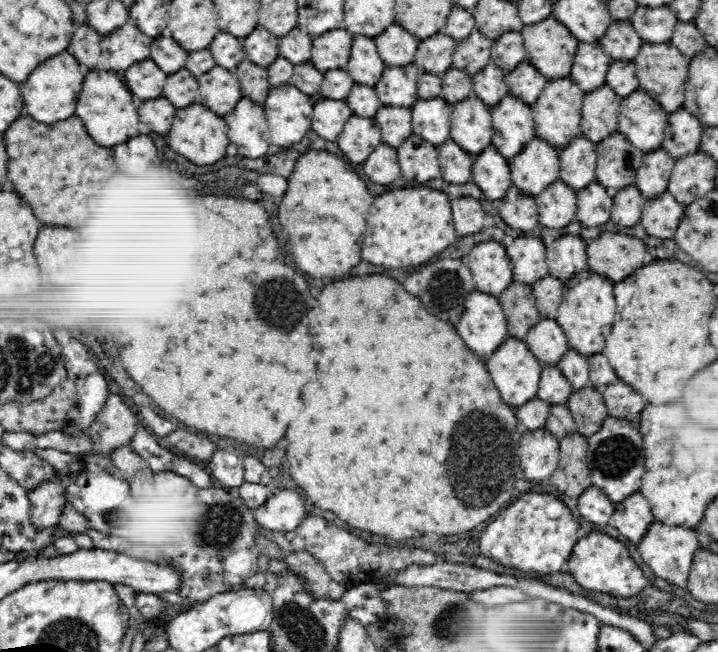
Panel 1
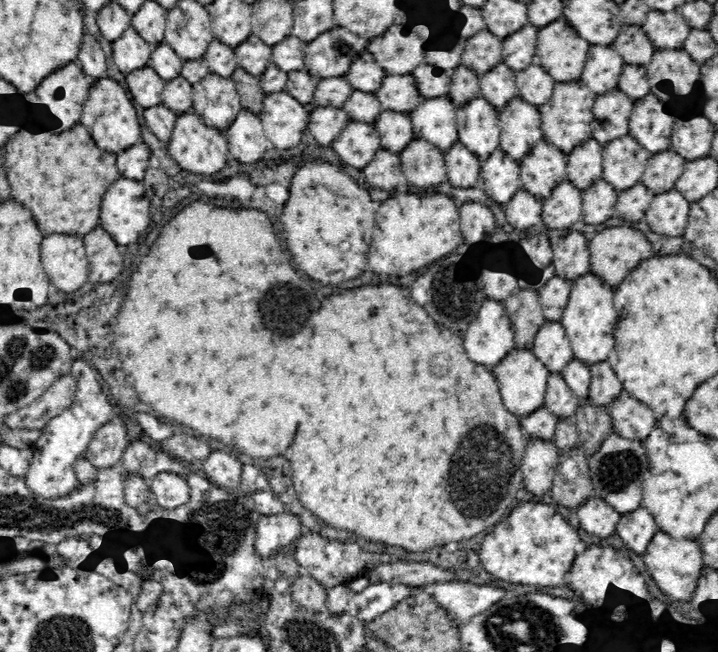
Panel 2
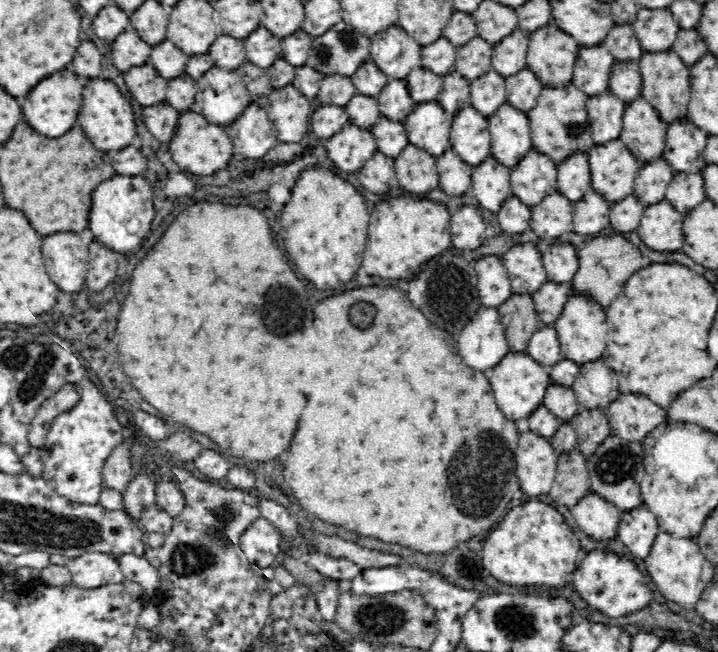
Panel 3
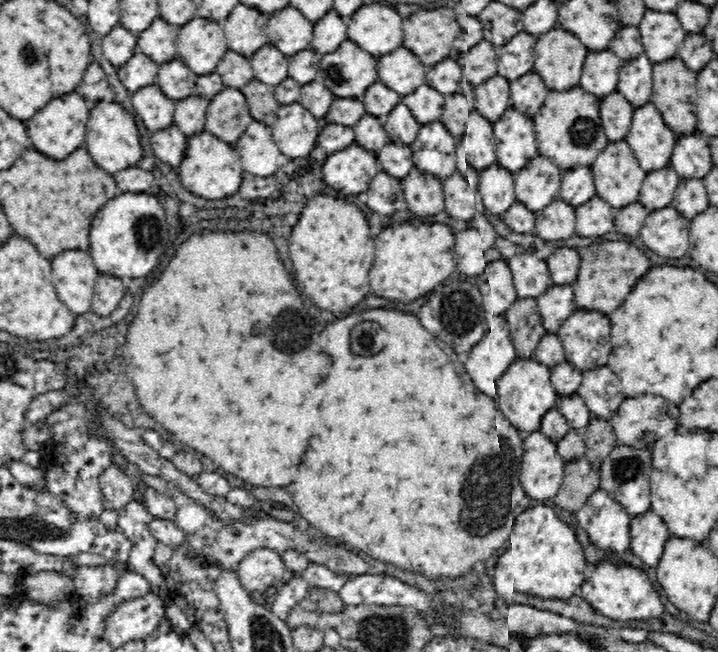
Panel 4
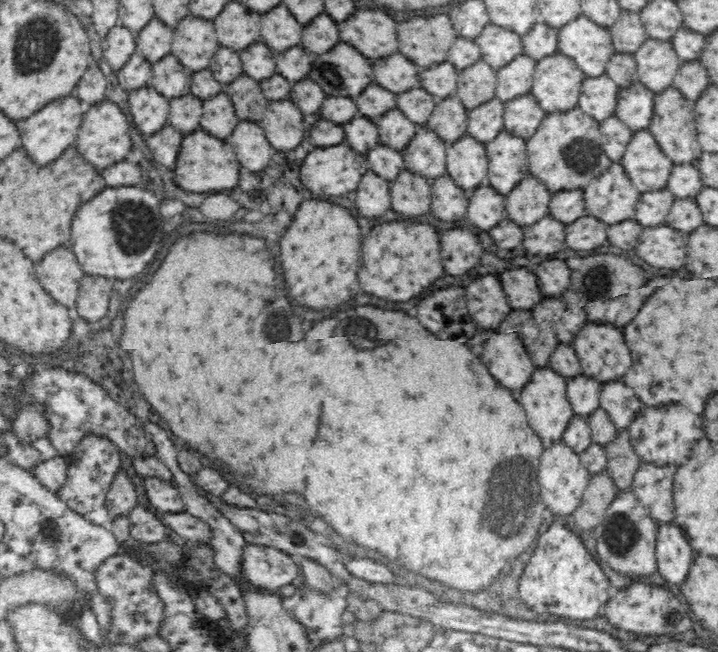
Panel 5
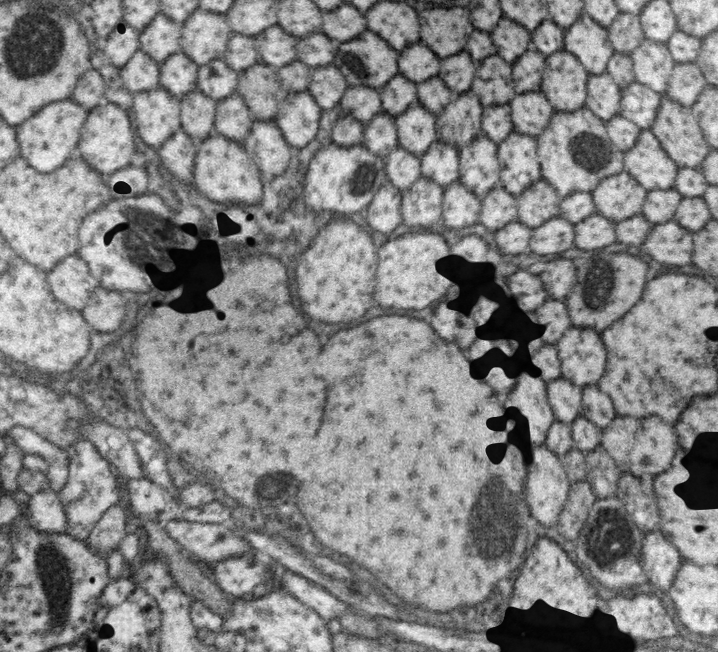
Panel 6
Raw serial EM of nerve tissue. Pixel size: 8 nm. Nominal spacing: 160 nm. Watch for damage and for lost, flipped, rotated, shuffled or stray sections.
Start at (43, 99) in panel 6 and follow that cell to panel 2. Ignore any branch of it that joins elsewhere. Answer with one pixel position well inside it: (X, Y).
(27, 21)

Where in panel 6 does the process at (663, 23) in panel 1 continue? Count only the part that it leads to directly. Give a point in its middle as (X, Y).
(651, 63)

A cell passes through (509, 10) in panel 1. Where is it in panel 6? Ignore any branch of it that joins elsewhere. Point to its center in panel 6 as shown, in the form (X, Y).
(511, 39)

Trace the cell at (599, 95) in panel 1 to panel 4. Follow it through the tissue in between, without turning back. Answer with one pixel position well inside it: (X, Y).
(617, 115)

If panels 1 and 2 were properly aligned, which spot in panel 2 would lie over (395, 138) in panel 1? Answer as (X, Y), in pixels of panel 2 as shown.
(396, 135)

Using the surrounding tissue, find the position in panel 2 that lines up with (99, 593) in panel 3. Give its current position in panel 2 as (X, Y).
(88, 580)

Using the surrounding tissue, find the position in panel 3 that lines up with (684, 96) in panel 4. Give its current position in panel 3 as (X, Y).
(679, 98)

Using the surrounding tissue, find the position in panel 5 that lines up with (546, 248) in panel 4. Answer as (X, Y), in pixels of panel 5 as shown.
(536, 255)

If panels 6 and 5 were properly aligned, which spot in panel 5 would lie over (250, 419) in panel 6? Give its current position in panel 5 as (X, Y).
(252, 418)

